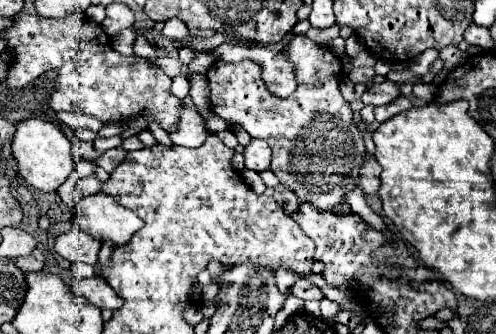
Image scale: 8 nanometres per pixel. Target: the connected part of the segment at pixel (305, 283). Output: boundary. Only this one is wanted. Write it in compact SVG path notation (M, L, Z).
M297 280L293 286L291 286L291 294L309 302L309 300L323 300L323 292L313 286L309 280Z

